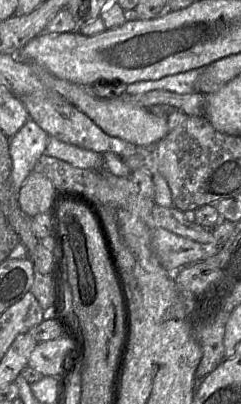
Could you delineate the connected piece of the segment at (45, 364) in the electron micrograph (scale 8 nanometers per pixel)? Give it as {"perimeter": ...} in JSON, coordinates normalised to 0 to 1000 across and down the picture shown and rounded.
{"perimeter":[[[261,829],[232,839],[158,847],[124,879],[116,903],[183,931],[245,933],[266,886],[299,861],[299,842]]]}

